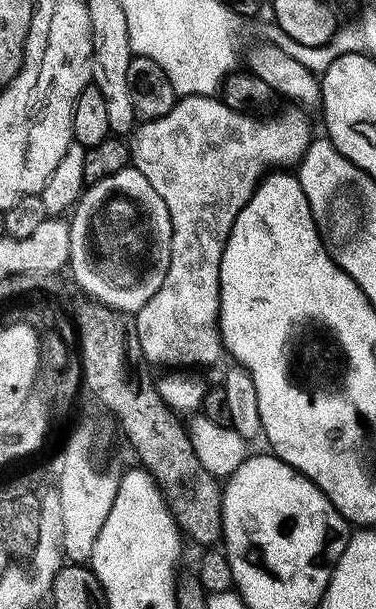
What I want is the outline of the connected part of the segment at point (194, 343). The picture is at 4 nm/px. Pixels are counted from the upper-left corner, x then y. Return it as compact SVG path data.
M185 96L176 99L173 110L169 110L169 114L161 114L161 118L156 120L142 121L136 127L129 140L131 164L138 172L145 174L145 178L149 178L149 186L153 186L153 190L157 190L157 194L161 194L161 202L165 202L165 210L169 210L169 222L171 223L169 270L165 274L165 282L161 282L157 294L153 294L153 298L149 298L149 302L145 302L145 306L141 306L133 316L133 340L137 345L138 355L140 352L149 363L168 364L171 367L168 369L171 370L191 370L194 364L215 364L219 359L224 359L223 339L219 336L219 271L227 239L233 230L233 222L237 222L237 214L241 214L241 210L247 205L255 189L258 188L260 180L272 170L290 169L303 159L303 155L313 139L311 120L307 116L310 115L304 109L298 106L287 106L284 112L279 112L276 116L267 116L264 120L258 120L260 118L258 115L233 110L224 104L222 99L215 96Z

